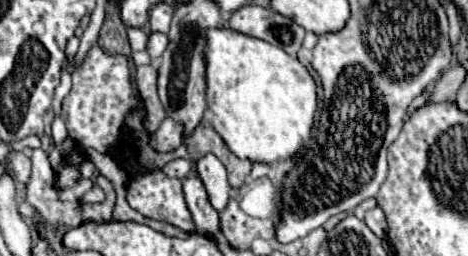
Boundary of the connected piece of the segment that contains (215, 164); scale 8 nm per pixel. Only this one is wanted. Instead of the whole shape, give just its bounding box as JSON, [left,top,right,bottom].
[197,155,231,211]

